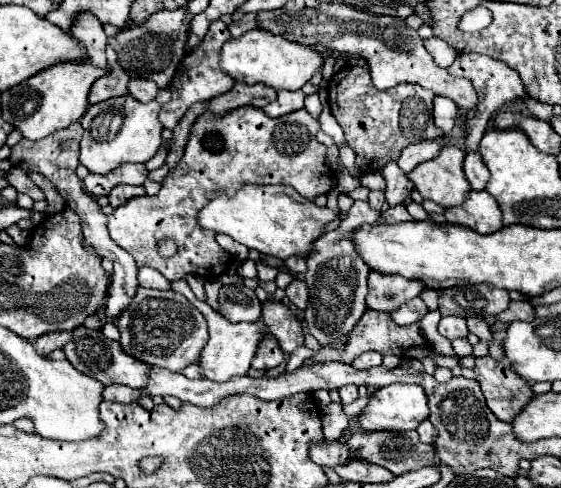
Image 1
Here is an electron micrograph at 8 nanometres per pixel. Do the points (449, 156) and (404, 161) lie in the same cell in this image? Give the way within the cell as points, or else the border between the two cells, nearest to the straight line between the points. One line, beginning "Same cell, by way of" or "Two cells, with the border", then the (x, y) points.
Two cells, with the border (408, 174), (411, 173), (412, 169), (415, 169), (421, 162), (429, 161), (430, 159), (437, 157), (440, 154), (440, 151), (448, 144)

